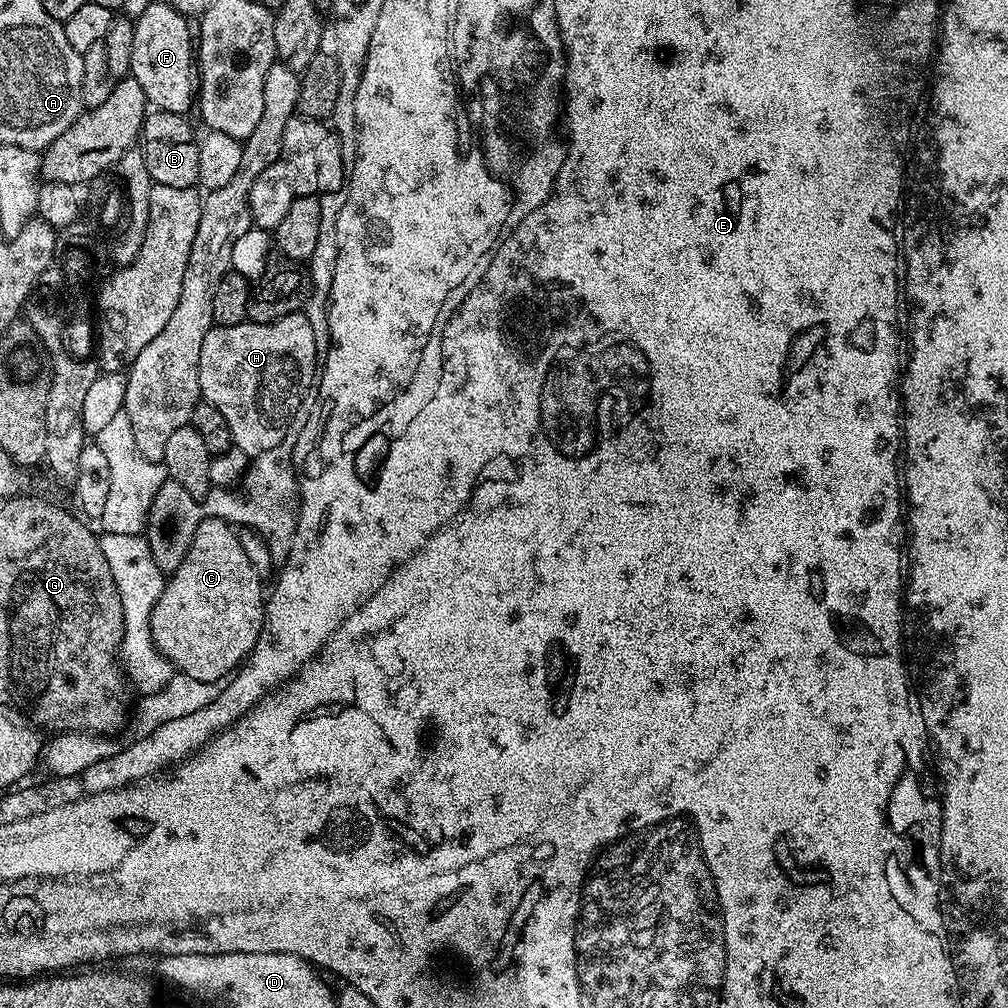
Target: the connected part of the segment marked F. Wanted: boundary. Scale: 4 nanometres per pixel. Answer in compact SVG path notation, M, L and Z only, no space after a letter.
M153 2L134 20L134 46L130 54L130 76L142 86L145 101L162 112L191 113L198 100L198 52L194 47L194 32L188 29L189 17L181 15L167 2Z

